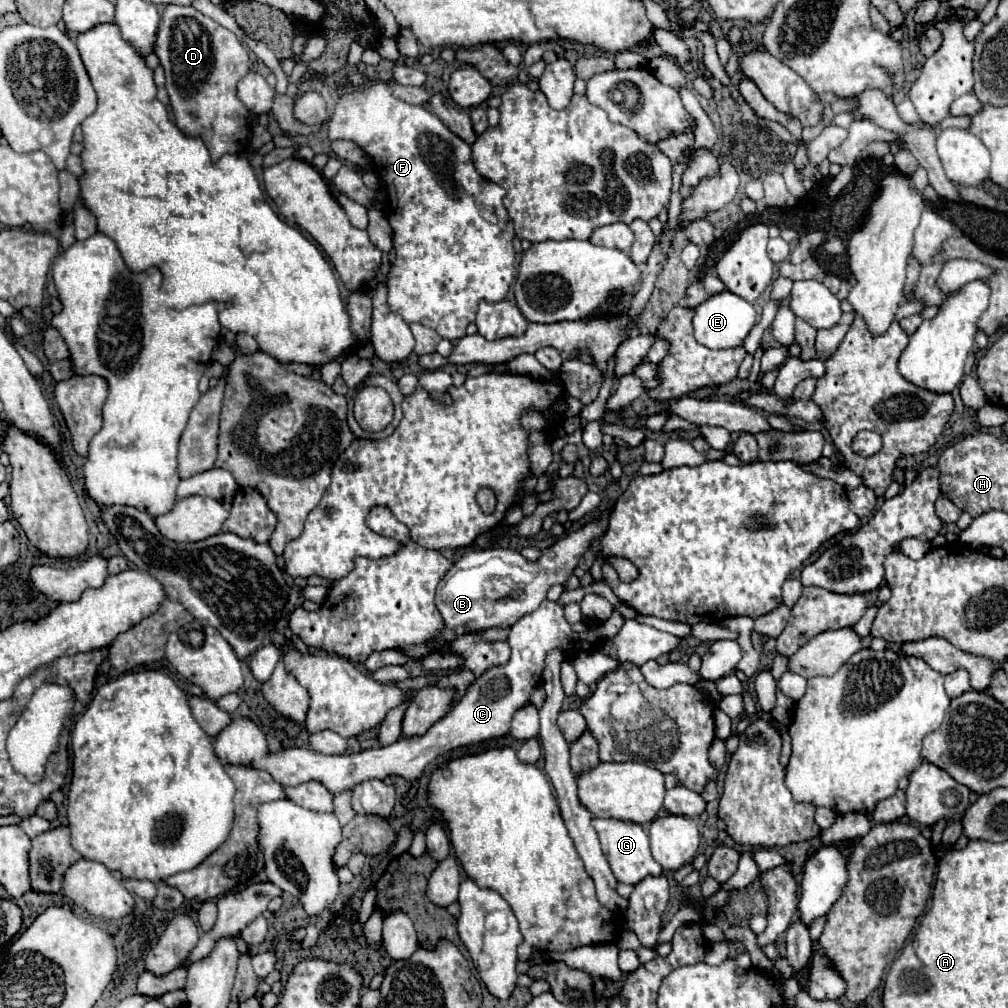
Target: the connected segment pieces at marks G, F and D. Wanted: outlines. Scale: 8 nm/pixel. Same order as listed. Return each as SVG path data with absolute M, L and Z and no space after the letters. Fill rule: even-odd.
M592 819L592 827L598 831L602 851L610 863L610 869L618 883L640 883L648 875L662 875L662 867L654 861L650 847L648 847L648 835L644 833L642 825L630 823L630 821L618 821L618 819Z
M374 83L370 85L368 89L362 89L362 91L356 91L356 93L350 93L350 95L344 95L338 99L336 103L336 109L334 109L334 115L328 123L328 137L334 141L334 139L346 139L346 141L354 141L358 143L372 159L374 159L374 165L376 165L376 173L386 189L386 195L388 195L388 221L390 221L390 227L394 231L394 253L396 253L396 263L392 265L392 273L388 273L388 307L396 313L400 313L404 317L406 323L422 323L430 329L434 329L438 335L442 335L444 339L450 339L450 341L458 341L460 337L466 335L466 327L468 323L472 323L476 319L476 309L478 309L478 301L486 299L490 303L496 303L496 301L502 301L514 281L514 275L516 275L516 251L512 247L512 239L514 239L514 227L512 227L512 221L508 217L508 211L504 209L502 205L502 199L506 195L506 189L484 179L474 163L472 163L472 157L470 157L470 145L466 141L462 141L460 137L456 137L434 113L430 113L426 107L420 107L420 105L408 105L400 99L396 99L392 95L392 89L386 85L386 83ZM480 207L488 213L494 213L496 215L496 223L488 223L484 217L482 217L482 211Z
M168 5L154 51L166 73L166 91L178 129L202 139L214 163L226 153L242 153L250 131L248 109L236 97L236 83L250 71L250 59L240 39L194 7Z

